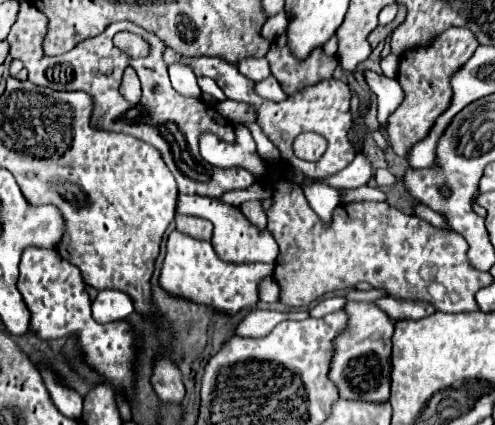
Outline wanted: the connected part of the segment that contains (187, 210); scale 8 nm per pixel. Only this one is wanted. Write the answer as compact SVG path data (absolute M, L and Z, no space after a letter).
M178 196L178 204L176 204L176 212L180 214L188 214L188 216L200 216L206 218L214 224L214 238L212 238L212 246L214 252L224 260L224 262L264 262L264 264L274 264L276 256L278 256L278 244L272 238L272 234L264 228L258 230L254 224L248 222L248 218L240 212L240 208L230 206L226 202L222 202L220 198L204 198L204 196Z

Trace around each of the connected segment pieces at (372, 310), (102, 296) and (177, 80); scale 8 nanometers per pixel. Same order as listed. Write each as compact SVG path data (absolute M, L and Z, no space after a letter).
M348 302L348 328L336 338L330 380L346 400L384 402L390 396L390 338L394 334L392 318L374 302Z
M104 290L98 292L96 300L92 302L92 318L96 322L114 322L124 320L134 312L134 304L130 296L118 290Z
M174 62L170 66L170 80L172 86L180 92L180 94L190 94L190 96L200 96L200 88L196 84L196 74L190 66L182 64L182 62Z

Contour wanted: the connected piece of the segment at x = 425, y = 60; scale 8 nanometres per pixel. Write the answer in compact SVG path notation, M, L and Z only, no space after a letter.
M448 28L446 32L438 34L432 44L406 50L400 56L398 80L406 92L406 98L400 104L400 108L390 116L386 128L388 140L398 156L408 158L408 150L416 142L428 136L436 118L450 106L452 102L450 78L472 58L476 48L478 48L478 40L474 38L472 32L468 32L468 28Z

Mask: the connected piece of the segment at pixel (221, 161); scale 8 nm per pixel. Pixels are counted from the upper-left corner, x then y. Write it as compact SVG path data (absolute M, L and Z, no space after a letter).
M244 126L236 128L236 140L232 144L212 132L200 134L200 154L216 168L244 168L256 178L262 178L268 172L268 164L258 156L254 138Z

